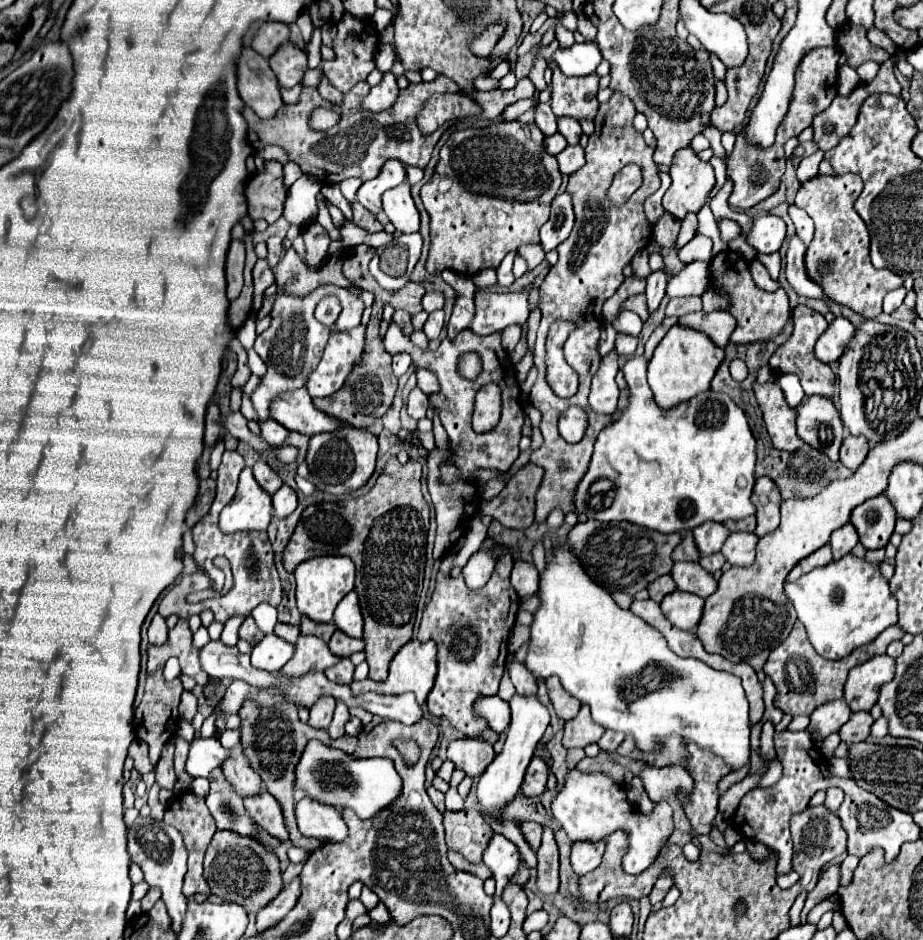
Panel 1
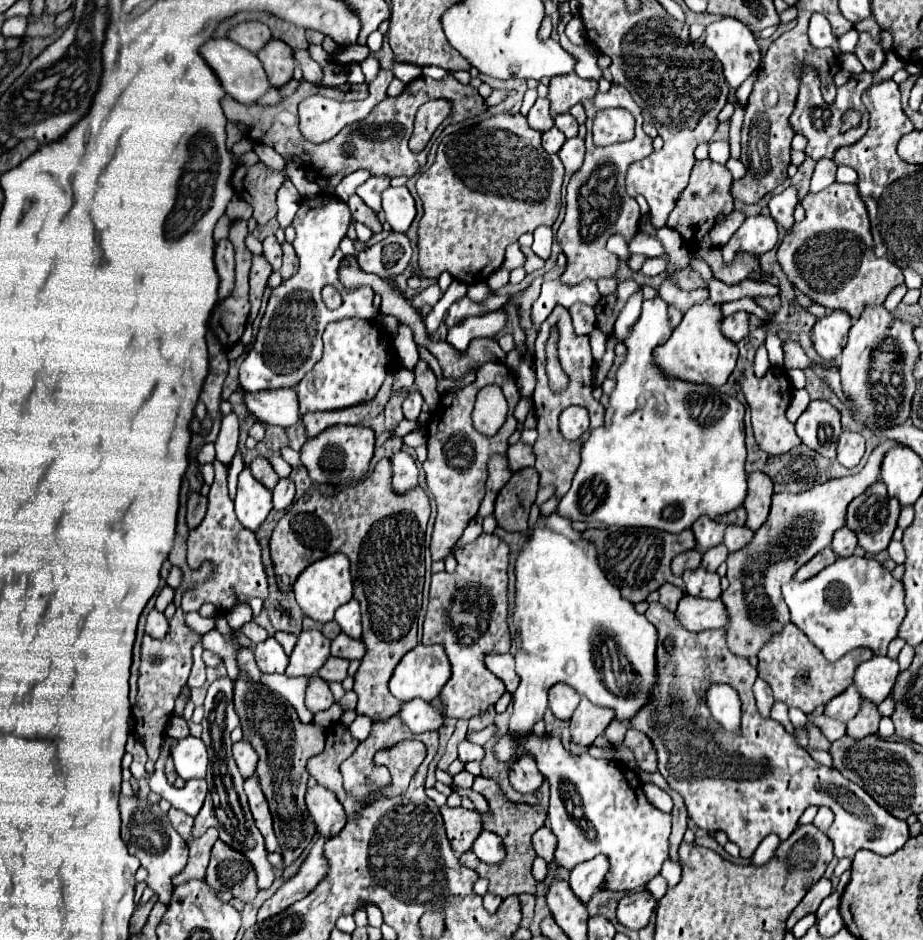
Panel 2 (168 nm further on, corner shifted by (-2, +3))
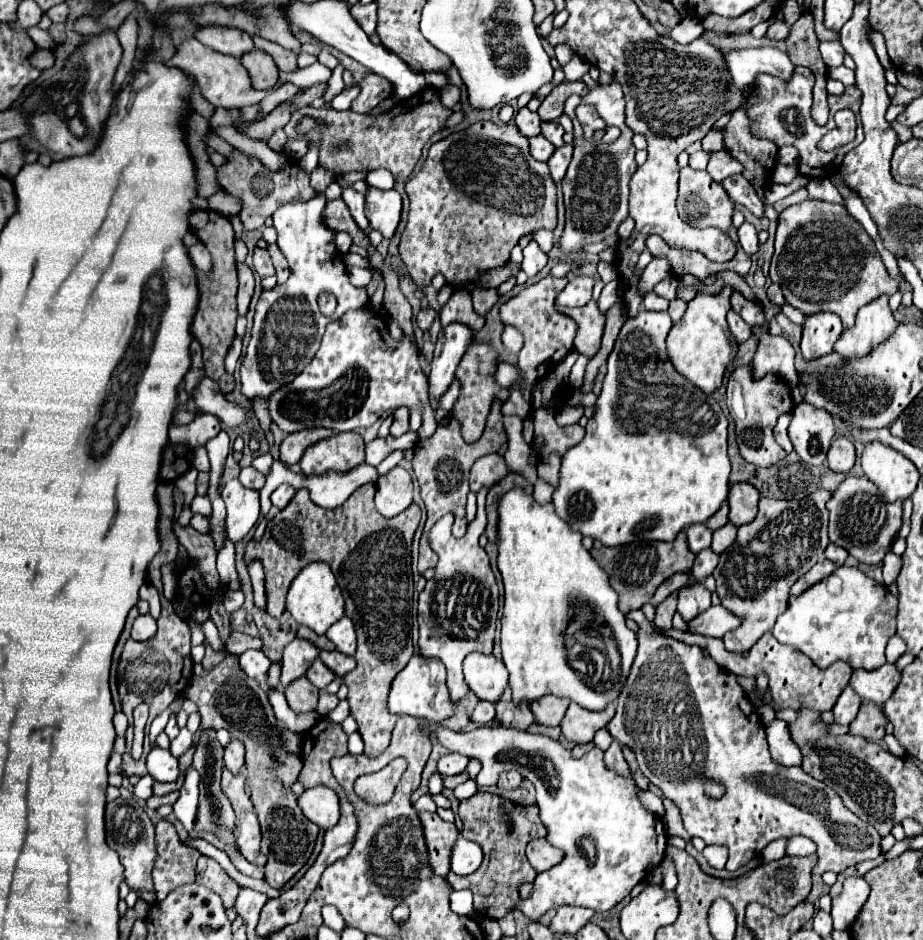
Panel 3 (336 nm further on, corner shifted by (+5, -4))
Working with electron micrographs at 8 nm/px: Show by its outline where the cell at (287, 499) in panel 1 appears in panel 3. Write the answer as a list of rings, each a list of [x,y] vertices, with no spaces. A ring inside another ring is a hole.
[[[281,485],[281,487],[277,487],[275,491],[273,491],[273,495],[271,495],[271,503],[277,507],[277,509],[283,509],[289,501],[291,501],[291,497],[295,495],[295,487],[291,487],[291,485]]]

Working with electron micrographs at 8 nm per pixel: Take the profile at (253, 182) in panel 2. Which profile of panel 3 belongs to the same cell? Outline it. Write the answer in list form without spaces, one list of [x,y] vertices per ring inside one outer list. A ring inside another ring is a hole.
[[[235,151],[229,155],[229,163],[219,167],[219,185],[233,197],[239,197],[243,203],[243,209],[239,211],[239,219],[245,227],[245,231],[261,229],[265,219],[271,217],[281,205],[287,201],[309,201],[315,197],[315,191],[309,185],[309,175],[299,169],[299,165],[291,163],[287,169],[275,173],[263,167],[259,159],[247,157],[241,151]]]

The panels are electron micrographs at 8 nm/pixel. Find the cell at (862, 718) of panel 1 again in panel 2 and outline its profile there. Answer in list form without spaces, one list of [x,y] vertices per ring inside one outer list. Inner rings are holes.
[[[862,700],[862,708],[860,712],[848,722],[848,736],[850,738],[862,738],[868,734],[876,734],[878,732],[878,722],[880,722],[882,714],[878,712],[876,704],[872,704],[870,700]]]

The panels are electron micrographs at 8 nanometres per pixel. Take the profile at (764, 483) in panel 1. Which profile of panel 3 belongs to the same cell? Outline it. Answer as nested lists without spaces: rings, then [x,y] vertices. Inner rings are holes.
[[[735,483],[729,489],[729,521],[735,527],[751,523],[757,517],[759,491],[751,483]]]

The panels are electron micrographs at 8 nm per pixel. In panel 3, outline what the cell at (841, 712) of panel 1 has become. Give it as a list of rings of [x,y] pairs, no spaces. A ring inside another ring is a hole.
[[[845,687],[843,693],[839,695],[835,707],[833,707],[833,715],[835,715],[835,723],[839,725],[849,725],[857,711],[859,711],[859,705],[861,705],[861,699],[859,695],[851,689],[851,687]]]

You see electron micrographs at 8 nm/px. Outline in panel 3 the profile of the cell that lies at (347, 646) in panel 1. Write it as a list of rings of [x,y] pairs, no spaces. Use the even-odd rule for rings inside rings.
[[[321,651],[319,657],[331,671],[335,671],[337,677],[345,677],[351,669],[355,669],[355,659],[343,655],[339,651]]]

